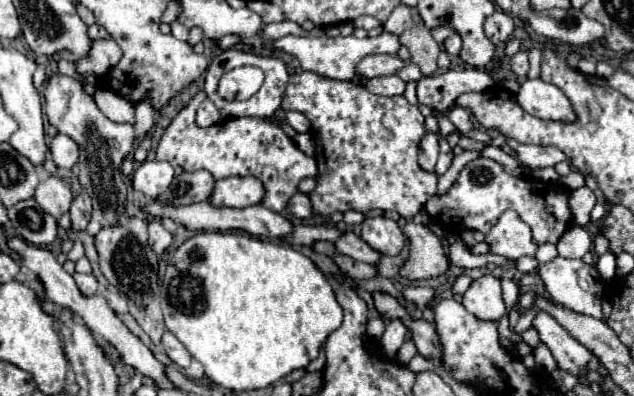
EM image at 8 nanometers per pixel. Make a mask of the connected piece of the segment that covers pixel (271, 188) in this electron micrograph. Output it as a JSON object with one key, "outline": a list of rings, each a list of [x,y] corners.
{"outline":[[[198,91],[164,129],[156,149],[156,157],[160,161],[172,163],[172,167],[180,165],[184,171],[206,169],[214,179],[252,175],[264,183],[262,205],[276,213],[282,211],[288,199],[298,191],[300,179],[316,177],[316,161],[302,153],[298,145],[276,123],[260,117],[238,117],[218,121],[210,127],[198,127],[196,109],[202,101],[204,91]]]}

